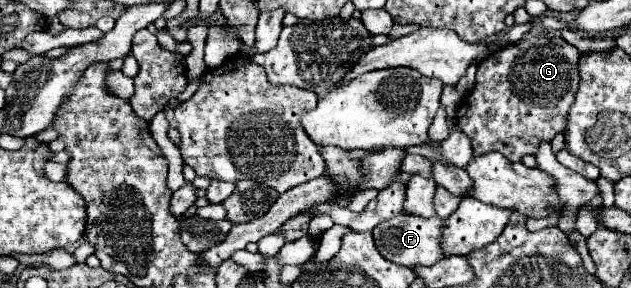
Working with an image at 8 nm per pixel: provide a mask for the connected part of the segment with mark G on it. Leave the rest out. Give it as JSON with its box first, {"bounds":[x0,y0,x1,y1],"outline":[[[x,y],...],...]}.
{"bounds":[456,27,580,161],"outline":[[[532,27],[516,45],[494,53],[488,61],[478,65],[476,85],[464,99],[456,113],[456,123],[468,137],[472,137],[474,155],[496,149],[510,161],[520,161],[524,155],[534,155],[536,141],[550,141],[556,133],[566,129],[566,115],[578,89],[578,59],[580,51],[562,37],[552,37],[542,27]]]}

